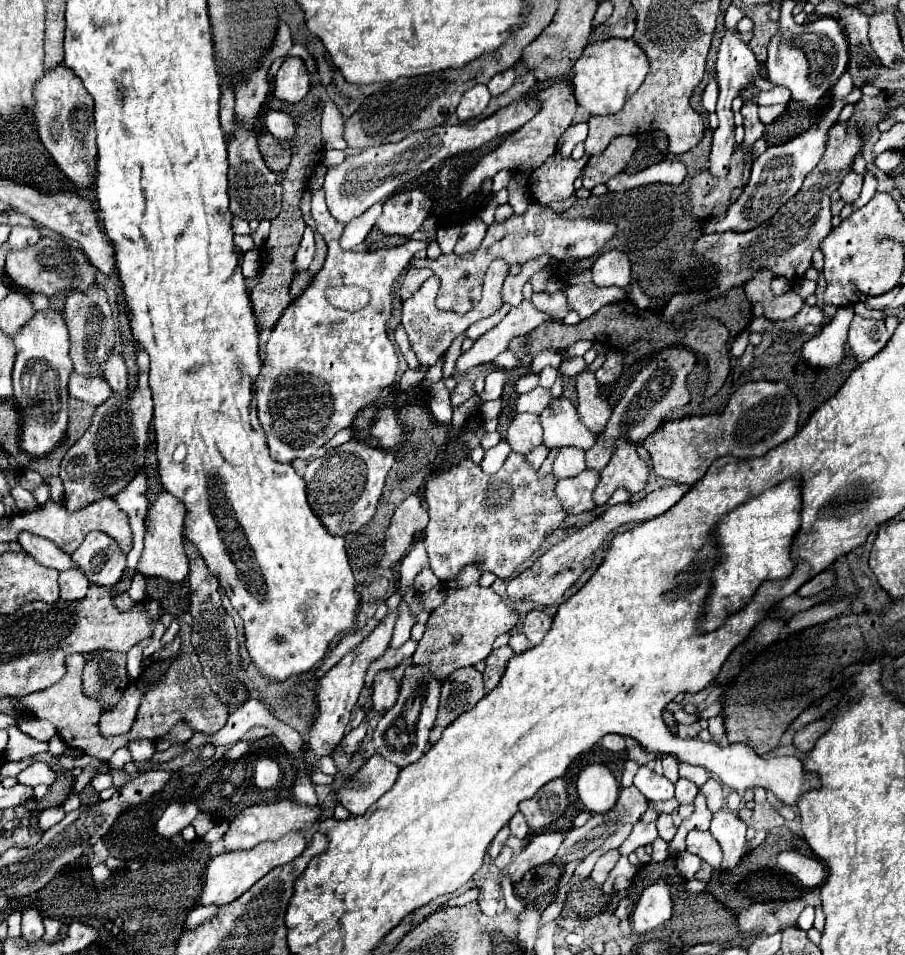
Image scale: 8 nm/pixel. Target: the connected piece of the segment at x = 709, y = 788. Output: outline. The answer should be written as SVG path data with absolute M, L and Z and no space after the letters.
M708 780L700 790L704 792L704 796L706 796L706 800L708 800L708 808L710 808L712 812L722 810L722 806L724 806L724 800L726 800L726 798L724 798L722 786L720 786L716 780Z

